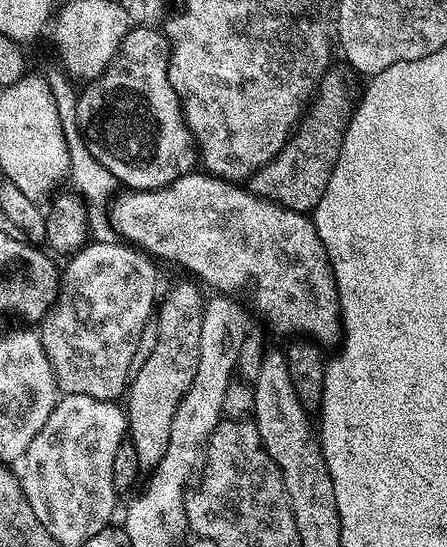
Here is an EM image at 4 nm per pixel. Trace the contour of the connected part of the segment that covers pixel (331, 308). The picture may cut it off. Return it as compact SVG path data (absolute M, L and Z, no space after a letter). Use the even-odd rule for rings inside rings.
M206 172L186 174L156 190L128 189L123 192L127 194L121 193L114 195L109 213L111 226L124 243L154 259L176 262L181 269L192 274L192 279L200 278L195 280L208 291L211 289L211 292L223 296L239 296L246 286L251 286L255 310L267 321L268 331L287 334L292 330L295 333L292 335L317 342L323 348L334 347L340 341L343 317L339 314L339 293L333 268L329 264L325 244L321 244L321 236L317 236L315 223L306 213L259 198L242 185L226 178L215 178Z

